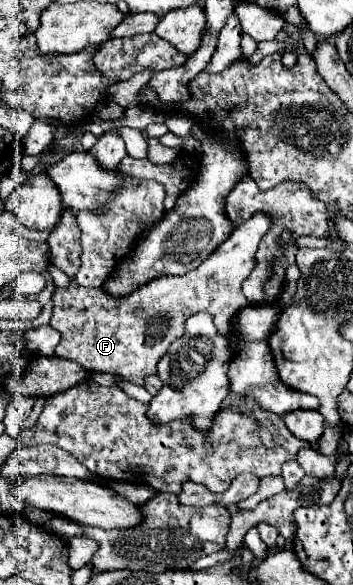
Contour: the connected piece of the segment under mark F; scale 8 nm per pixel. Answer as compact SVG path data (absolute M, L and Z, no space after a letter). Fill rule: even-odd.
M255 213L195 271L181 277L157 277L123 297L113 297L103 287L87 289L75 281L67 289L57 287L53 293L51 327L61 333L61 343L55 347L55 355L75 361L87 371L113 373L129 383L145 385L147 377L157 375L157 361L167 353L169 345L185 333L185 321L191 315L199 311L209 313L217 333L229 335L237 311L249 305L241 287L253 273L257 245L269 231L269 225L269 215Z

